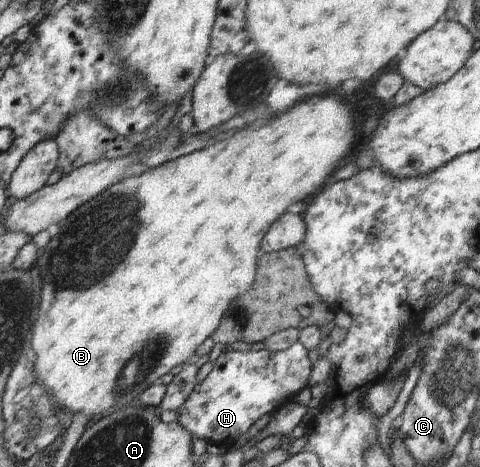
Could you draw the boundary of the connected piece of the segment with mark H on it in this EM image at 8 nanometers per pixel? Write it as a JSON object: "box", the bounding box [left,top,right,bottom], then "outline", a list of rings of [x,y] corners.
{"box":[176,341,313,446],"outline":[[[300,341],[283,351],[227,351],[221,353],[213,362],[211,372],[199,384],[194,386],[190,396],[176,410],[177,422],[181,423],[195,440],[202,438],[207,443],[218,446],[233,446],[240,436],[261,416],[274,414],[308,385],[308,377],[313,367],[308,359],[308,351]]]}

